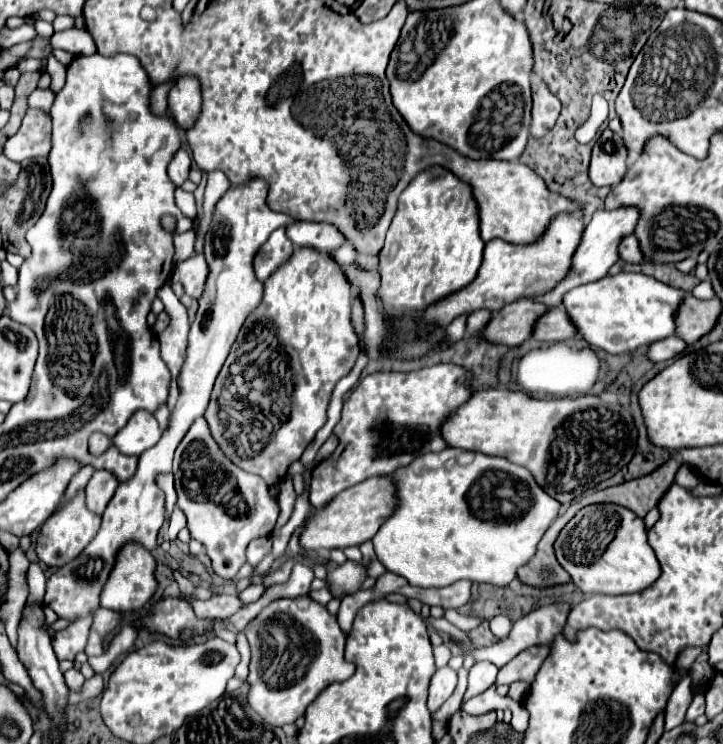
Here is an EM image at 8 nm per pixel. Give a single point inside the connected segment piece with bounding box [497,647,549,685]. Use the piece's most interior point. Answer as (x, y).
(523, 668)

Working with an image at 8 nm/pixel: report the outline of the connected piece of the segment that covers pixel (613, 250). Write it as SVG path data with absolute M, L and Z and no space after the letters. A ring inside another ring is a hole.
M621 207L621 211L605 211L605 209L603 209L603 211L597 211L597 213L591 217L591 221L587 223L585 231L583 231L581 243L579 243L579 247L577 247L577 251L575 251L575 255L573 255L573 263L571 263L571 269L569 269L569 273L565 275L565 279L559 281L555 289L551 289L551 291L547 291L545 295L539 295L539 297L535 297L535 299L541 299L541 301L547 299L549 305L559 305L561 299L563 299L563 295L565 295L567 291L571 291L573 287L579 287L579 285L585 285L585 283L593 283L593 281L603 279L603 277L607 275L609 267L619 259L619 255L617 255L617 245L619 245L621 237L633 233L635 217L637 217L635 207Z

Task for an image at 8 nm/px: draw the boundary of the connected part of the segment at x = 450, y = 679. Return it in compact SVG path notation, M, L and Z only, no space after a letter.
M449 667L437 669L435 675L431 677L431 685L429 685L429 701L427 701L427 709L431 713L435 713L445 701L447 697L453 693L457 685L457 673Z

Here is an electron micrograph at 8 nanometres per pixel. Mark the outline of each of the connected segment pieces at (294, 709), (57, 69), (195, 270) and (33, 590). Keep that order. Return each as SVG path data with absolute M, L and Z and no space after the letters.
M295 597L295 599L277 599L267 605L247 627L245 635L251 647L251 663L249 663L249 707L261 715L265 723L271 727L283 727L287 723L295 723L305 715L305 709L319 697L319 693L337 681L347 681L355 673L355 665L345 659L345 641L347 635L337 623L337 617L327 611L325 605L319 605L311 597Z
M49 51L49 55L47 55L47 71L49 71L51 77L53 77L51 87L59 93L59 91L63 89L63 85L65 85L65 67L55 59L53 51Z
M191 255L187 261L177 265L177 271L185 287L185 293L191 297L199 297L203 291L203 283L207 279L207 267L203 267L201 255Z
M33 561L29 565L29 571L27 571L27 583L29 583L29 597L27 597L27 603L43 603L43 595L45 595L45 573L39 565L39 561Z

